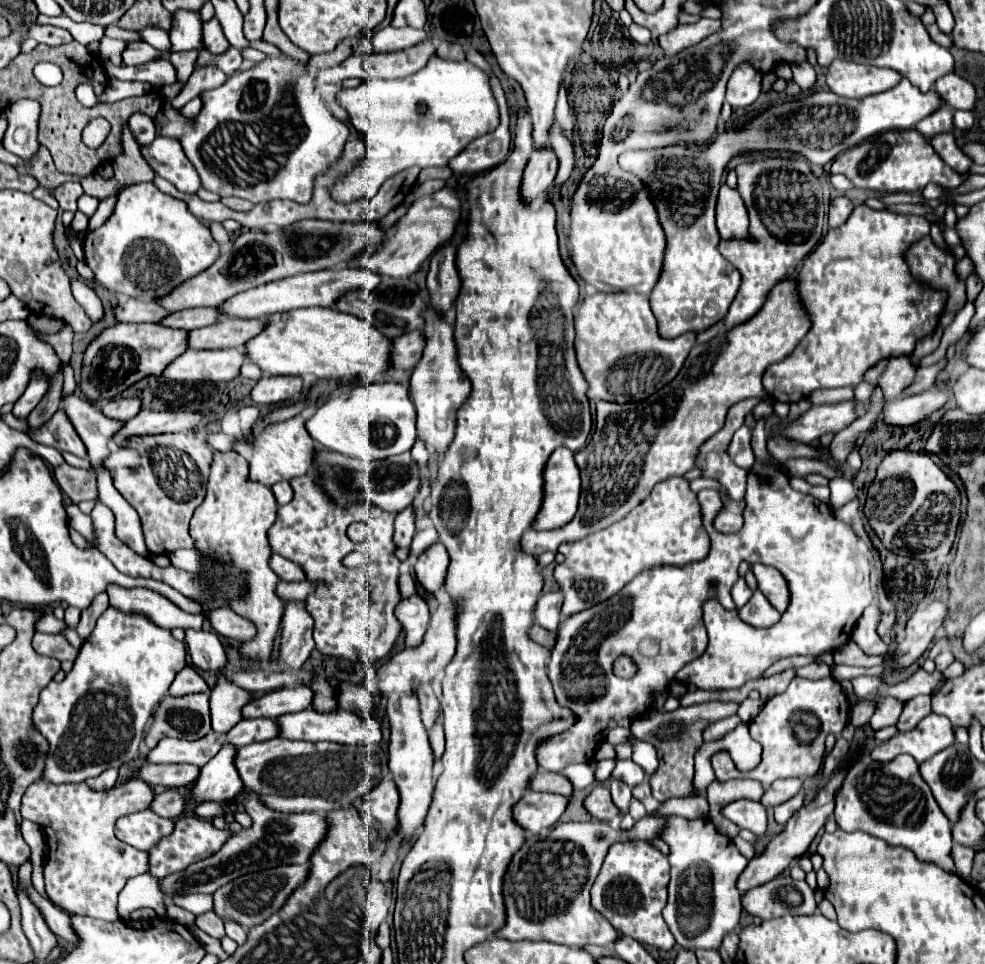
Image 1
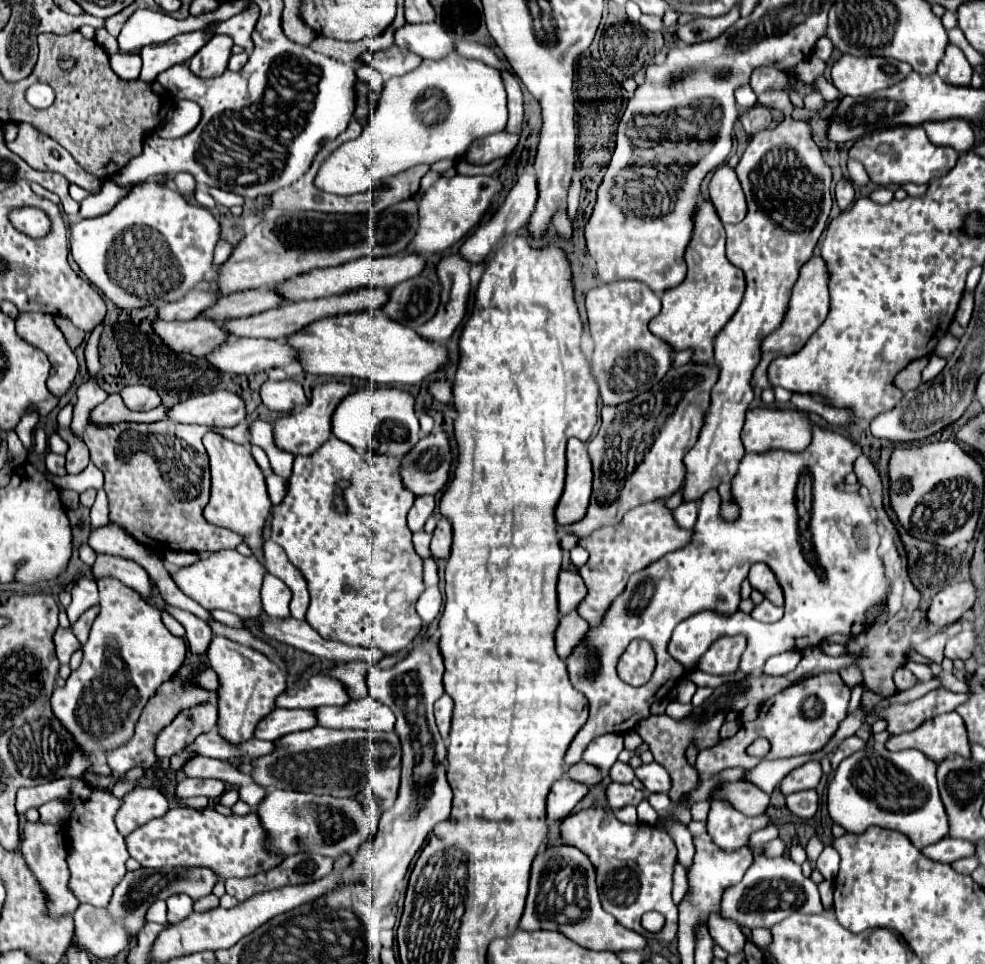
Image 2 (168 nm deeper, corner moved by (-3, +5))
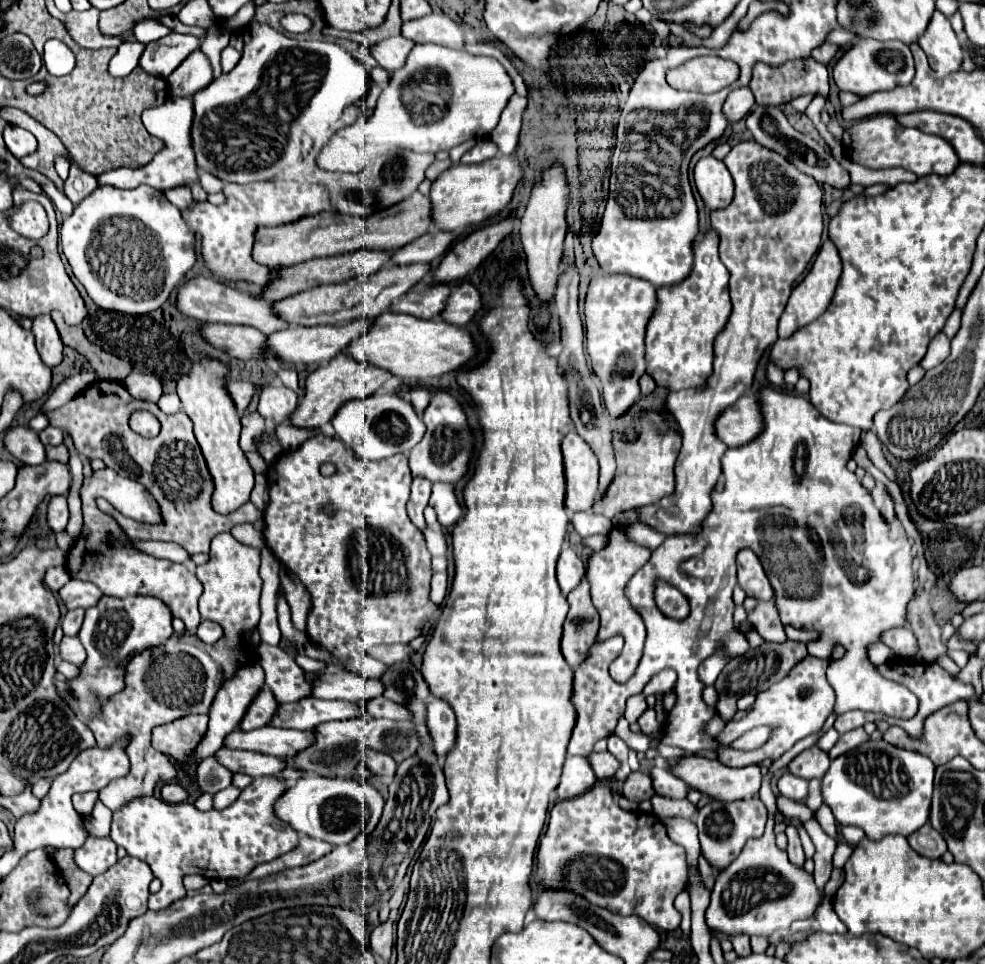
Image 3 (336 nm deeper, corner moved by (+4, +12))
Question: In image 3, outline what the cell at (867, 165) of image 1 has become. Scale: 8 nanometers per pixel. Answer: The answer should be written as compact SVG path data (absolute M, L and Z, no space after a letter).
M878 116L870 120L862 120L860 132L858 124L850 126L844 130L844 150L848 158L856 164L862 164L872 170L880 168L906 168L914 172L916 176L926 176L926 174L950 174L958 166L958 156L954 148L940 136L924 134L916 128L902 128L892 116Z

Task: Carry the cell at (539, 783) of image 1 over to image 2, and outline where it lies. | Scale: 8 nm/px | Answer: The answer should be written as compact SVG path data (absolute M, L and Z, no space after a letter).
M579 761L571 769L567 769L567 777L573 779L573 781L581 781L585 785L597 785L603 779L601 769L595 767L595 765L589 765L585 761Z

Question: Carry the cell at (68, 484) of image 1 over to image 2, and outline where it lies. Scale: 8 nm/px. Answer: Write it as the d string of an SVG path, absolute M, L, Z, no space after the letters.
M49 453L45 457L45 467L55 473L55 475L65 475L65 457L63 455L55 455L55 453Z

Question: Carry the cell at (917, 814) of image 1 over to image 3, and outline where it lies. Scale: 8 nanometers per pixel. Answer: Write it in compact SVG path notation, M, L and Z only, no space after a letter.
M868 740L858 748L832 760L826 776L822 778L822 796L842 826L858 826L872 840L884 836L884 832L910 836L930 820L932 780L934 780L934 762L928 756L922 756L920 752L896 748L884 740L876 740L876 742Z

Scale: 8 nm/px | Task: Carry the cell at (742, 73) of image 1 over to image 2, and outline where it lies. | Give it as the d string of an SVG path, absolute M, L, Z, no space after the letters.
M749 85L737 89L737 91L735 91L735 97L737 97L737 103L739 103L739 107L741 107L743 111L745 111L745 109L751 109L751 107L757 105L757 97L755 97L755 93L751 91Z

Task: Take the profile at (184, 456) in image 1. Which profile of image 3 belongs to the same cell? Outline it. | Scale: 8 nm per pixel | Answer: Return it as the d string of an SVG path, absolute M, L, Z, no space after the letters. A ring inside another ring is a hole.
M100 380L92 384L84 392L80 392L74 400L70 400L66 406L54 412L48 412L48 418L52 426L66 430L74 438L74 446L82 456L104 460L104 464L116 470L120 476L124 476L124 470L126 470L128 478L144 484L150 490L150 494L156 498L162 510L160 524L142 524L130 518L126 518L124 522L124 516L108 500L104 498L96 500L98 508L104 514L112 516L126 534L130 534L130 530L132 532L136 530L138 536L132 536L136 540L176 542L188 554L208 552L210 542L216 534L230 532L236 524L256 522L264 516L264 512L260 512L252 502L232 512L232 516L216 514L210 506L212 476L200 454L200 446L192 434L192 420L184 412L176 412L168 416L160 412L158 406L152 402L142 402L132 398L120 382ZM138 410L148 410L158 418L162 428L156 438L144 438L130 428L128 424L130 416Z

